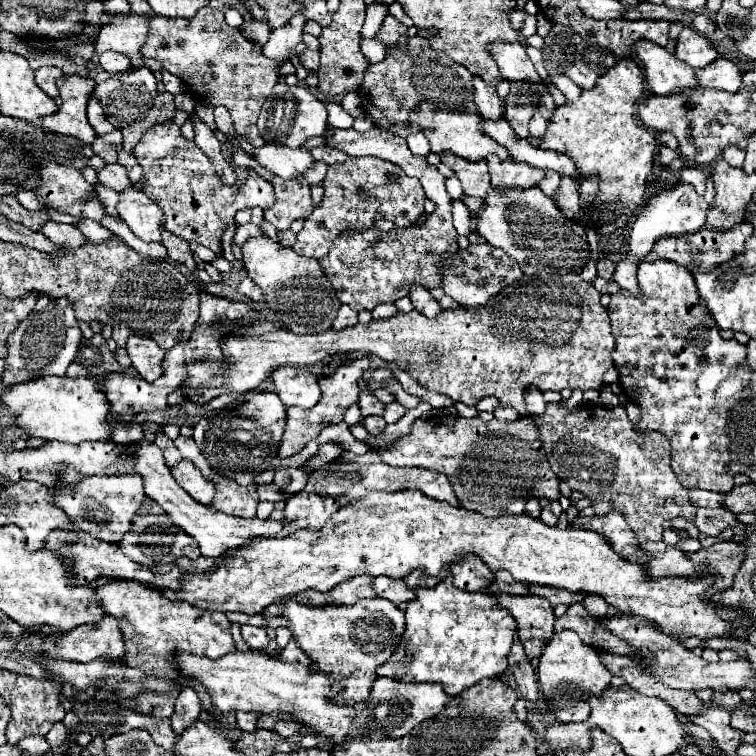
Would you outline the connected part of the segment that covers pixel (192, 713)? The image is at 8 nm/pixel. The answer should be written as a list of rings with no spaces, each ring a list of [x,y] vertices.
[[[184,688],[180,694],[178,694],[178,700],[176,700],[176,708],[174,708],[174,714],[170,718],[172,722],[172,730],[176,734],[180,734],[186,726],[194,724],[198,720],[202,712],[202,706],[200,706],[200,700],[198,700],[198,694],[192,690],[192,688]]]

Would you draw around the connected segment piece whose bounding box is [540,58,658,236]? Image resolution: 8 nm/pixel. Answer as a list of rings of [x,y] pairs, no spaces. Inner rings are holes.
[[[622,58],[598,78],[596,88],[582,90],[576,102],[566,102],[556,108],[552,122],[542,136],[540,148],[556,150],[574,160],[576,170],[582,178],[600,178],[598,194],[590,202],[590,208],[580,206],[578,182],[576,178],[562,178],[556,190],[556,202],[560,212],[568,220],[576,220],[582,226],[590,226],[598,236],[612,236],[618,228],[624,228],[634,216],[636,208],[644,202],[646,180],[652,172],[652,162],[658,150],[658,138],[636,118],[636,106],[646,92],[646,80],[640,66]]]

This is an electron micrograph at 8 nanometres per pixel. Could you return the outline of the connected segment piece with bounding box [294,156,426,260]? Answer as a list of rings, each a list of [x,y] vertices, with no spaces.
[[[372,156],[348,158],[342,164],[328,166],[324,178],[324,198],[306,218],[304,228],[296,236],[294,250],[300,256],[320,260],[328,254],[332,242],[344,230],[392,230],[412,226],[416,218],[424,214],[424,202],[426,196],[418,178],[406,176],[396,164]]]

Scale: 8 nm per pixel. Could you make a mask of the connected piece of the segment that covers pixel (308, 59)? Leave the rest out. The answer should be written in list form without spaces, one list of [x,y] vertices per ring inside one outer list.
[[[308,48],[298,56],[298,60],[300,60],[300,64],[302,64],[306,70],[310,70],[310,72],[316,72],[318,66],[320,66],[320,54],[318,54],[318,52],[312,52],[312,50],[308,50]]]

